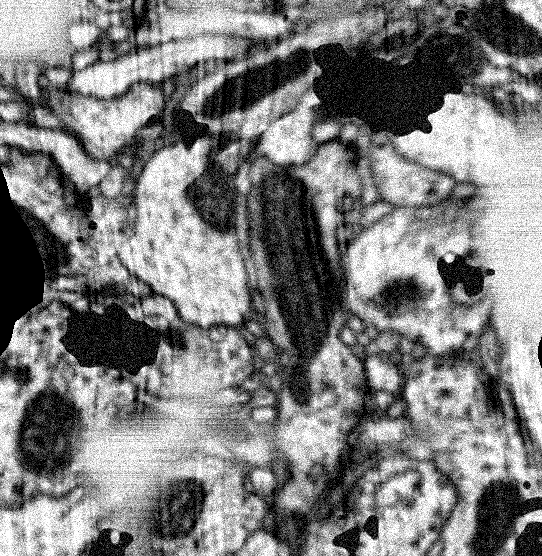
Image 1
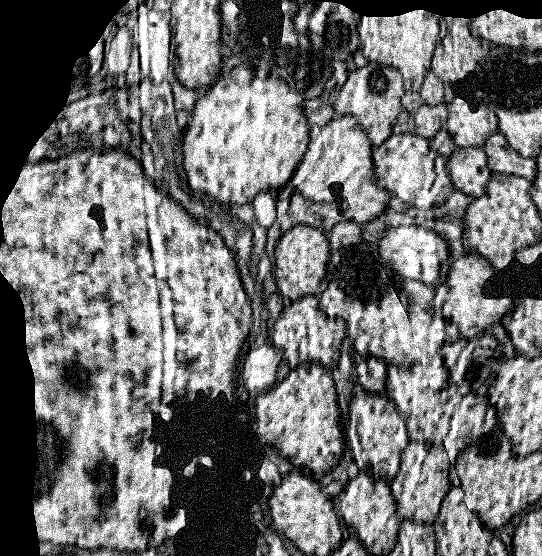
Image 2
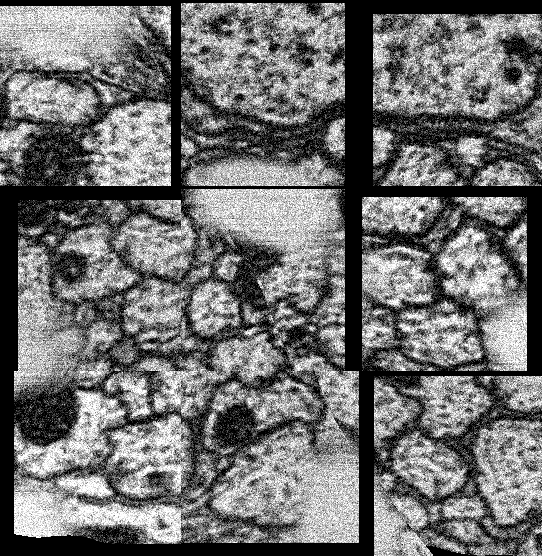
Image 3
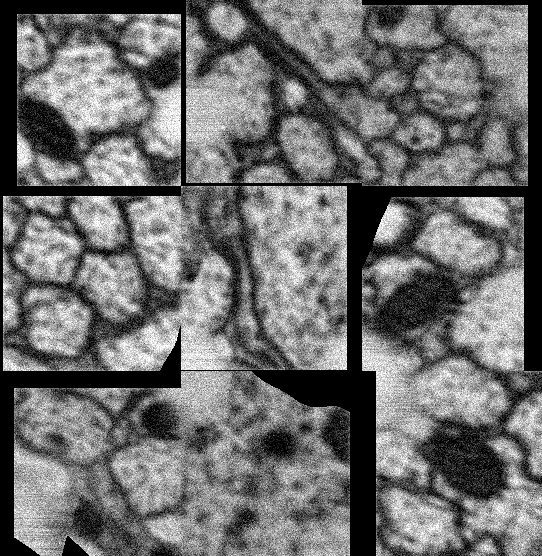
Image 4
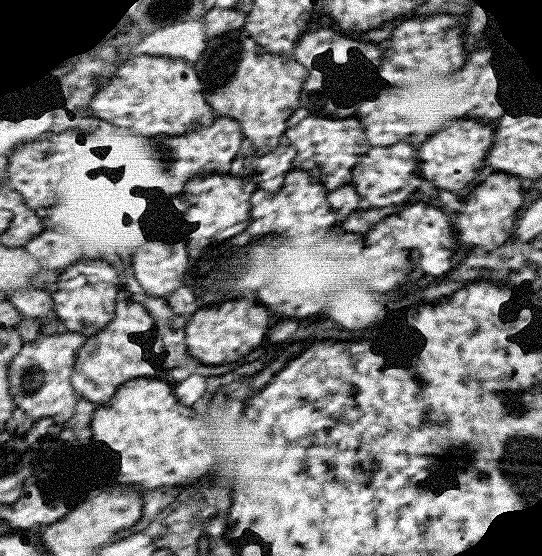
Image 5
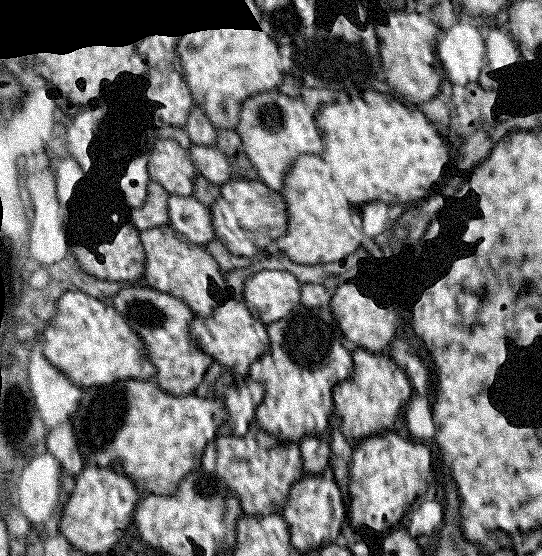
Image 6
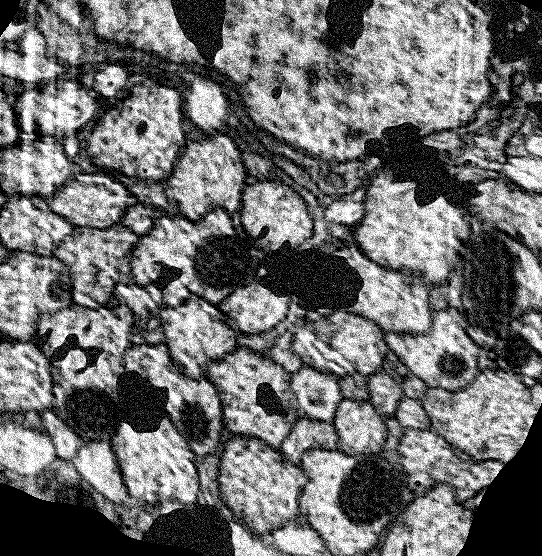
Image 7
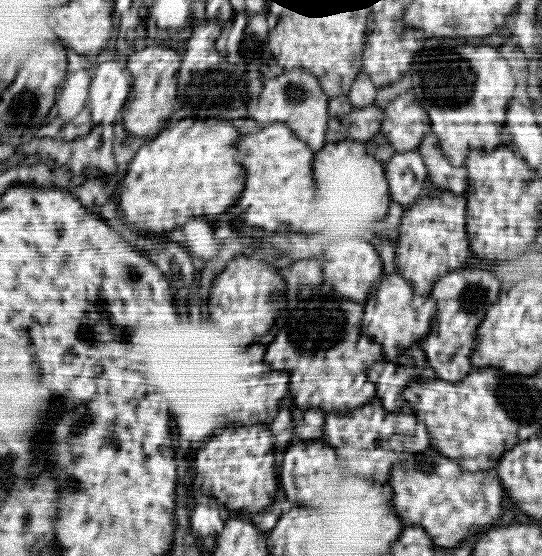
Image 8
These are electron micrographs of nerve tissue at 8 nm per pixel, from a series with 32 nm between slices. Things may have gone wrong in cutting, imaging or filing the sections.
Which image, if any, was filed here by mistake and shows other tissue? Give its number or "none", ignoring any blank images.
1

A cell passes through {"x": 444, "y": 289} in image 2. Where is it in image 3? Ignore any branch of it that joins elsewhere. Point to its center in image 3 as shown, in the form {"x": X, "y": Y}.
{"x": 248, "y": 363}

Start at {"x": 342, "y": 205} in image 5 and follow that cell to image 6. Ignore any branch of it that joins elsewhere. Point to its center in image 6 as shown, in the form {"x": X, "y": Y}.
{"x": 315, "y": 456}

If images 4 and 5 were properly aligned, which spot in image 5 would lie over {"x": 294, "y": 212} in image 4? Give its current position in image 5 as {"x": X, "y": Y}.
{"x": 286, "y": 510}

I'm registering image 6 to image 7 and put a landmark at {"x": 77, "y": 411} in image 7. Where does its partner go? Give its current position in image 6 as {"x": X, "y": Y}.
{"x": 94, "y": 434}

